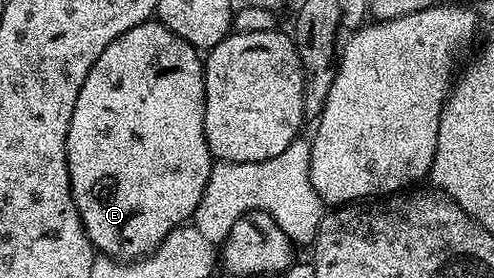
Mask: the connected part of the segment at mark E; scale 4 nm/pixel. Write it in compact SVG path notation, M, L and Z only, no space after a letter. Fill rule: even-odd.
M148 20L137 24L137 28L129 28L101 56L97 56L97 64L89 68L89 76L85 76L85 84L81 84L81 92L77 96L77 104L73 108L73 120L69 124L67 137L67 163L69 164L69 180L71 195L77 204L77 212L81 216L87 235L96 251L111 259L138 260L152 255L169 236L169 232L184 225L194 215L197 204L201 204L201 196L205 192L205 184L209 184L209 172L213 165L211 149L205 140L205 84L203 68L205 62L200 51L190 46L181 36L169 32L157 20Z

